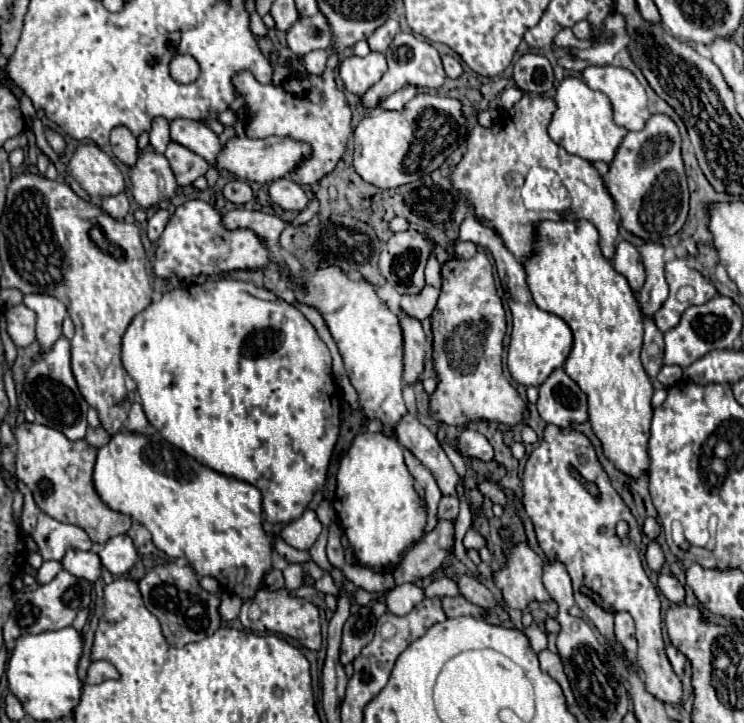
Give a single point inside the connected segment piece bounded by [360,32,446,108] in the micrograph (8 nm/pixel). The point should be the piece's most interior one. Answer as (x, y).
(412, 59)

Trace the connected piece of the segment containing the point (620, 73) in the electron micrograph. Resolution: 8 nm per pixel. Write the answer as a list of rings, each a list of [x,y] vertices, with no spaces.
[[[588,66],[582,70],[584,82],[604,92],[614,108],[614,122],[626,130],[642,130],[648,118],[646,90],[626,68]]]

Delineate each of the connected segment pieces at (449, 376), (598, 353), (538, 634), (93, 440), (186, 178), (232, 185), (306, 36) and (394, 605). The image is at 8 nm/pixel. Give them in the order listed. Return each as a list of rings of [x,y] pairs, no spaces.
[[[480,250],[472,260],[448,260],[442,264],[442,290],[432,312],[432,332],[434,332],[434,366],[440,374],[436,392],[432,394],[432,416],[448,426],[466,426],[472,421],[490,420],[500,422],[508,428],[524,422],[526,404],[520,400],[518,392],[502,376],[502,340],[506,336],[506,318],[502,300],[496,294],[492,266],[488,256]]]
[[[542,220],[534,228],[534,254],[528,256],[522,266],[526,270],[526,282],[534,296],[538,308],[560,316],[574,334],[572,352],[564,364],[566,374],[576,380],[576,384],[588,396],[590,424],[602,442],[602,450],[612,460],[612,464],[632,478],[642,476],[648,470],[648,440],[650,440],[650,420],[652,420],[652,384],[640,362],[642,348],[642,312],[634,292],[630,290],[626,278],[614,270],[612,262],[604,258],[598,244],[598,230],[588,220],[576,222],[552,222]]]
[[[536,620],[533,623],[524,628],[523,632],[528,637],[531,648],[538,654],[542,650],[547,648],[547,635],[541,631]]]
[[[100,425],[97,428],[88,427],[85,440],[93,447],[100,448],[110,441],[111,436]]]
[[[172,140],[168,142],[164,156],[168,158],[170,168],[180,186],[190,186],[196,180],[196,176],[204,176],[208,170],[208,164],[200,156],[196,156],[196,152],[188,150]]]
[[[230,180],[224,186],[224,196],[232,204],[246,204],[246,202],[252,200],[252,190],[244,180]]]
[[[324,14],[300,18],[286,32],[286,44],[296,56],[304,56],[316,48],[328,50],[332,46],[332,34],[330,34],[330,28],[328,28]]]
[[[400,584],[386,594],[384,604],[386,604],[386,610],[390,614],[404,616],[422,600],[424,600],[424,590],[422,588],[418,588],[416,584]]]

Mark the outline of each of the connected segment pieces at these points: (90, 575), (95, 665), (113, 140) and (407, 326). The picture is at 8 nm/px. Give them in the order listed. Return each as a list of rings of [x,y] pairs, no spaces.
[[[68,550],[64,560],[62,560],[64,570],[68,570],[70,574],[74,574],[76,578],[88,580],[88,582],[96,582],[100,578],[100,558],[96,552],[82,552],[82,550]]]
[[[92,662],[90,668],[88,668],[88,684],[100,684],[104,680],[118,680],[118,672],[116,668],[112,668],[112,664],[108,662]]]
[[[116,126],[110,132],[110,146],[112,146],[112,154],[122,160],[126,166],[132,166],[136,162],[136,136],[126,128],[126,126]]]
[[[400,312],[398,318],[404,332],[404,382],[414,386],[424,370],[426,334],[418,320],[406,316],[404,312]]]

